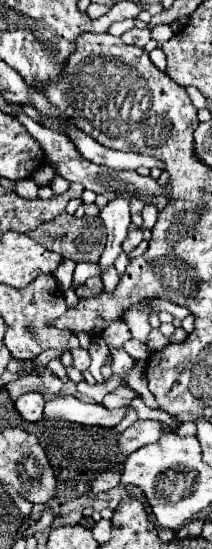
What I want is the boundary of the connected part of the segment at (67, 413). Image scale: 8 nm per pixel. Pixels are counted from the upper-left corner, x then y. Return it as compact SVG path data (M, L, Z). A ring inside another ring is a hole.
M73 396L55 398L45 404L45 418L63 418L83 426L117 426L127 414L127 406L107 410L99 404L85 404Z

